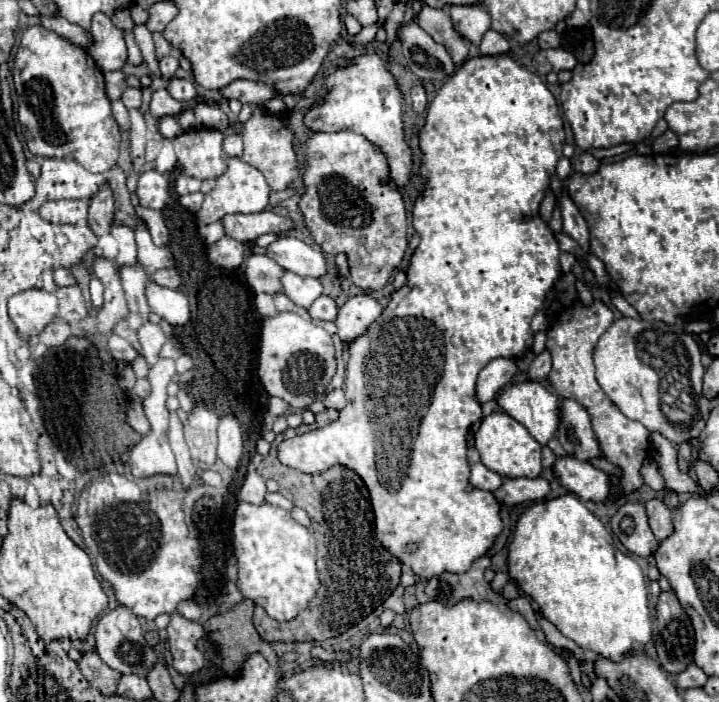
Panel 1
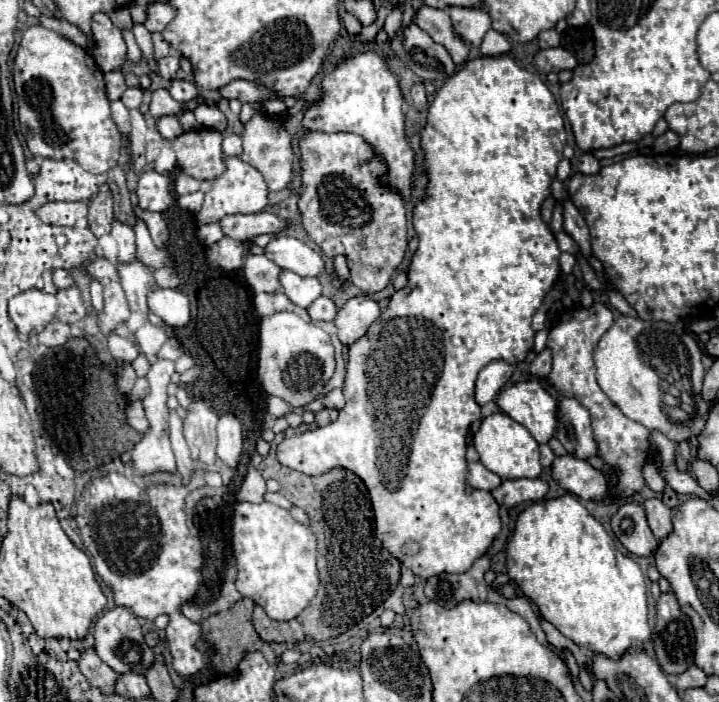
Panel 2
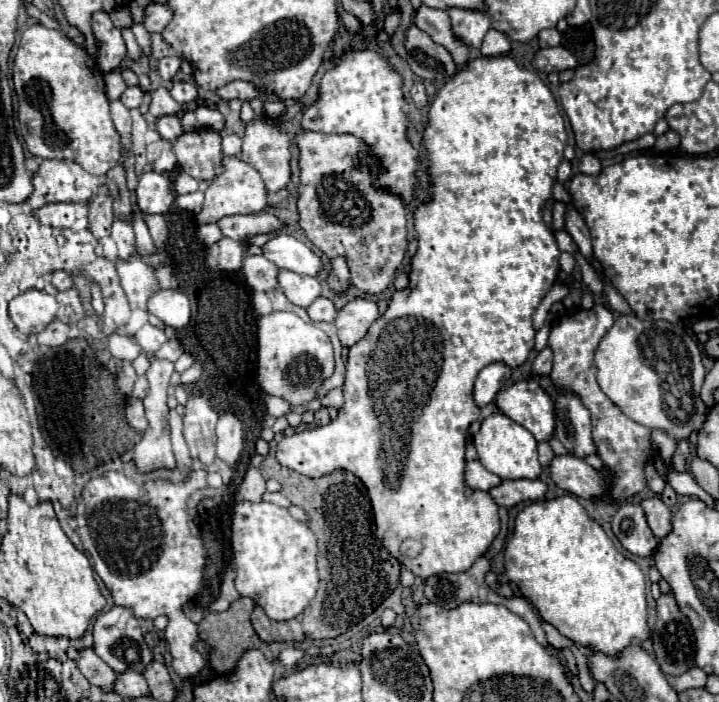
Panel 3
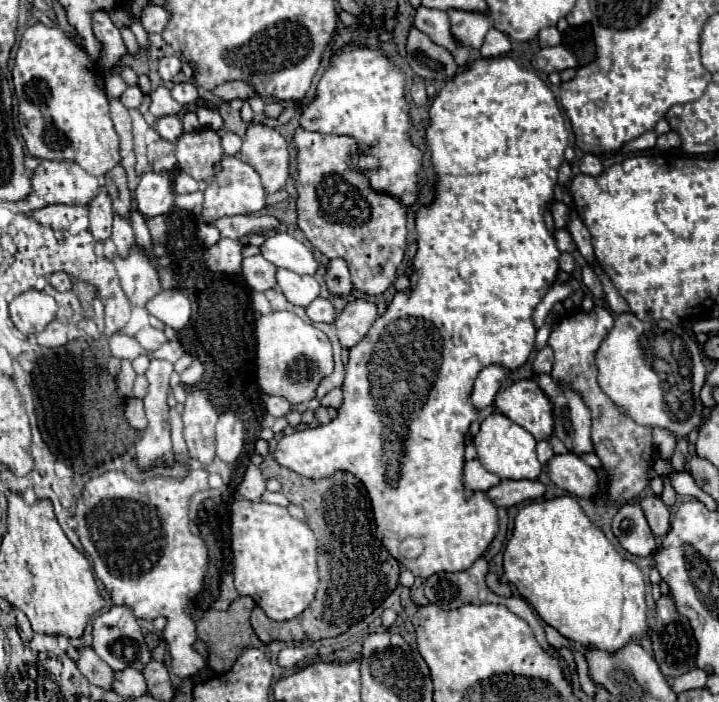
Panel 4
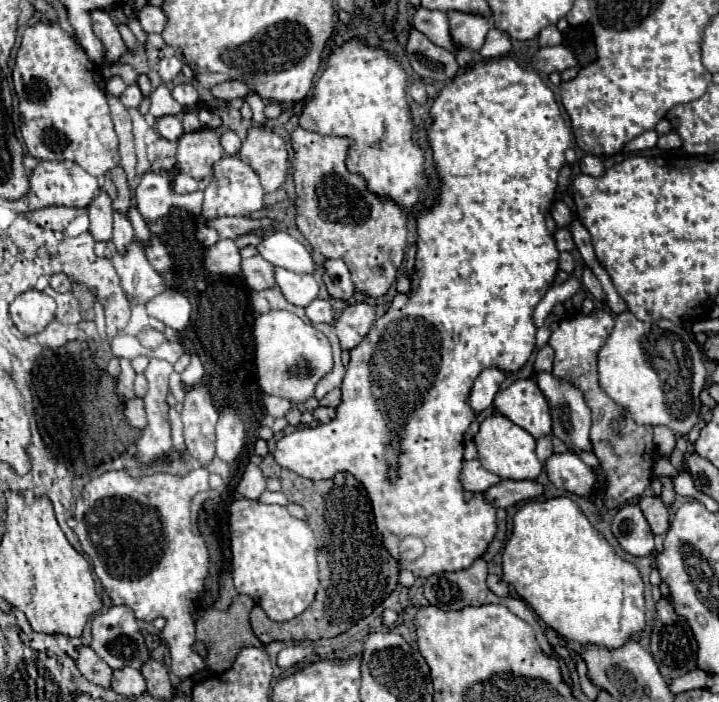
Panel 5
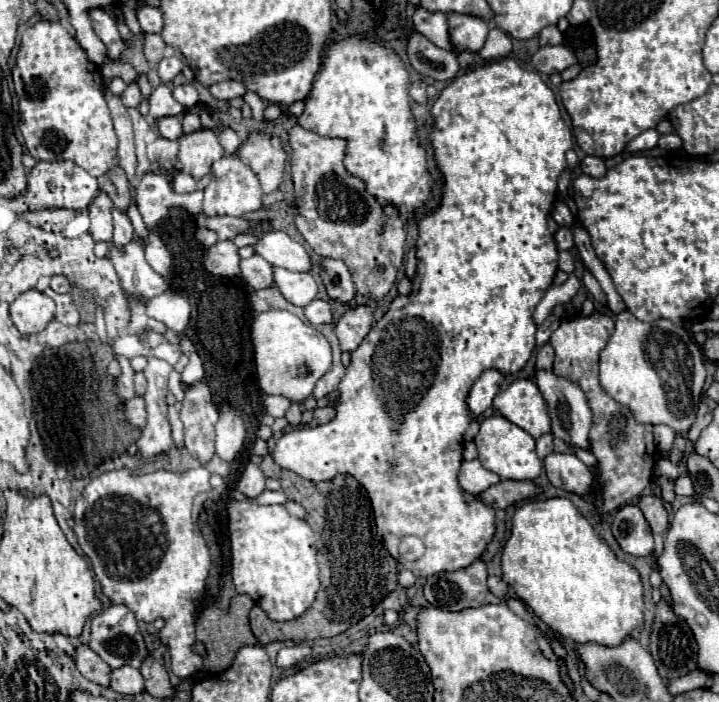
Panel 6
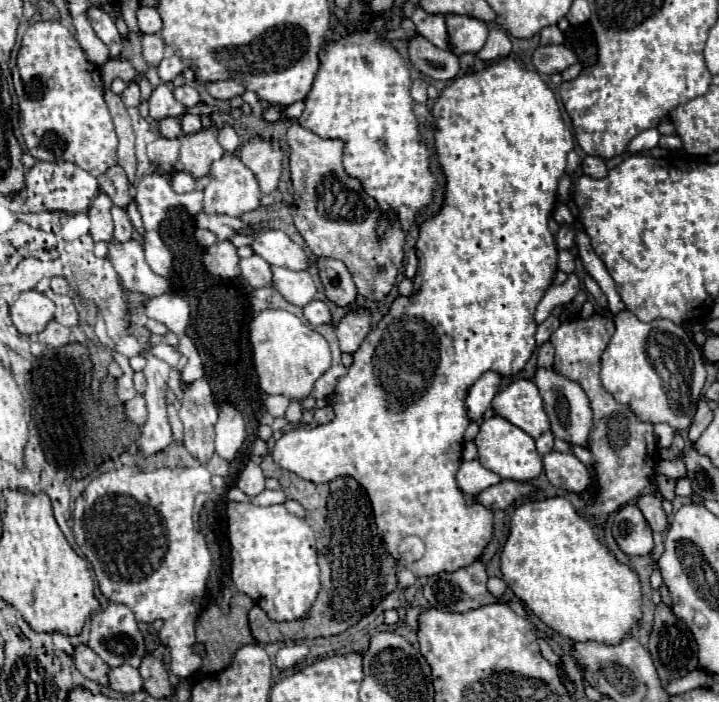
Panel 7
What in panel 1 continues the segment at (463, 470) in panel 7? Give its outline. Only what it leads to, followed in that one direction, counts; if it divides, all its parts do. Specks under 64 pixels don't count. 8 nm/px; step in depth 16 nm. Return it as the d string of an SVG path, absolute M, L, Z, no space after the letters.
M476 462L476 464L470 464L470 478L468 478L468 482L474 488L494 492L502 484L502 476L498 476L492 470L488 470L484 464Z

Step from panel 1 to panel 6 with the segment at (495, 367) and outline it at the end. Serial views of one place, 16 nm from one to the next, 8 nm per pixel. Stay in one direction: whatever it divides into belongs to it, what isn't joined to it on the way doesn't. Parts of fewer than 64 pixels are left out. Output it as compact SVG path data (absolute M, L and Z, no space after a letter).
M486 370L476 382L474 386L470 388L470 394L468 394L468 410L470 410L470 416L474 420L478 420L486 408L490 408L492 404L492 398L496 396L496 392L500 390L500 384L502 384L504 376L496 370Z

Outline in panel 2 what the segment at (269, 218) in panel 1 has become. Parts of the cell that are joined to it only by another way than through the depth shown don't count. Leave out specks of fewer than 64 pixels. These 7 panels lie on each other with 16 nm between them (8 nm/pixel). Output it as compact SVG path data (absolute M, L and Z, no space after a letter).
M258 212L258 214L232 214L224 216L220 222L222 232L226 236L232 236L234 240L246 242L258 234L270 234L270 232L280 232L286 228L286 222L270 212Z

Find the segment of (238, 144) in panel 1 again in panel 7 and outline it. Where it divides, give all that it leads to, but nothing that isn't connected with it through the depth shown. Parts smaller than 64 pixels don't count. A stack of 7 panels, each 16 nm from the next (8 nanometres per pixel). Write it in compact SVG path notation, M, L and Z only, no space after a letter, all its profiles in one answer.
M222 124L218 128L218 142L220 142L220 146L228 154L232 154L238 148L238 144L240 144L240 136L238 136L238 132L230 124Z

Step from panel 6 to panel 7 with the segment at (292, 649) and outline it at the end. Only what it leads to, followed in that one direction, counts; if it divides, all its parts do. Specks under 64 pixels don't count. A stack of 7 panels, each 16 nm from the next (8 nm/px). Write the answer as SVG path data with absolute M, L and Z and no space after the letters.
M304 644L284 646L284 648L280 648L278 654L276 654L276 666L278 666L280 670L290 668L290 666L294 666L298 660L302 660L306 654L308 654L308 646L304 646Z

